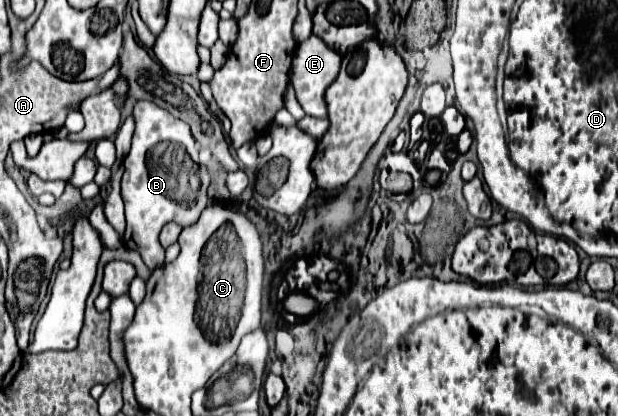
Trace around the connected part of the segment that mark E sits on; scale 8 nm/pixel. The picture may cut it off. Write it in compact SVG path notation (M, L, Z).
M312 34L308 40L298 44L298 48L294 52L292 68L290 68L290 84L292 84L294 92L296 92L296 98L298 98L300 106L304 108L304 112L308 116L326 118L324 92L334 82L334 76L338 76L338 68L340 68L340 54L336 50L328 48L326 42L320 40L318 36Z

